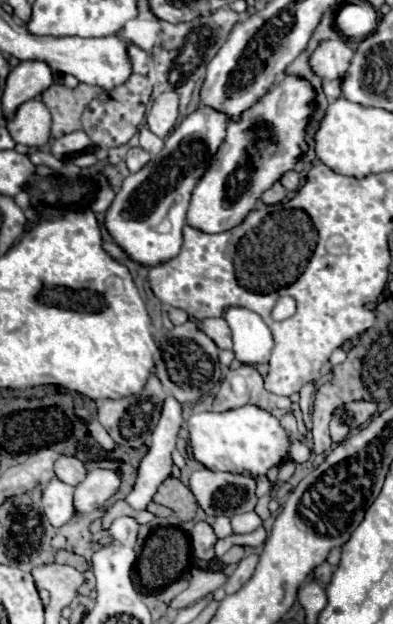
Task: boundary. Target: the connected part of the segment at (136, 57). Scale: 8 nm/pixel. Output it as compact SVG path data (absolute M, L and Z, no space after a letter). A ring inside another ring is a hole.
M130 45L130 49L128 49L128 51L132 53L132 69L134 69L136 73L146 75L146 73L148 73L148 65L146 65L146 53L144 53L142 49L138 49L136 45Z

